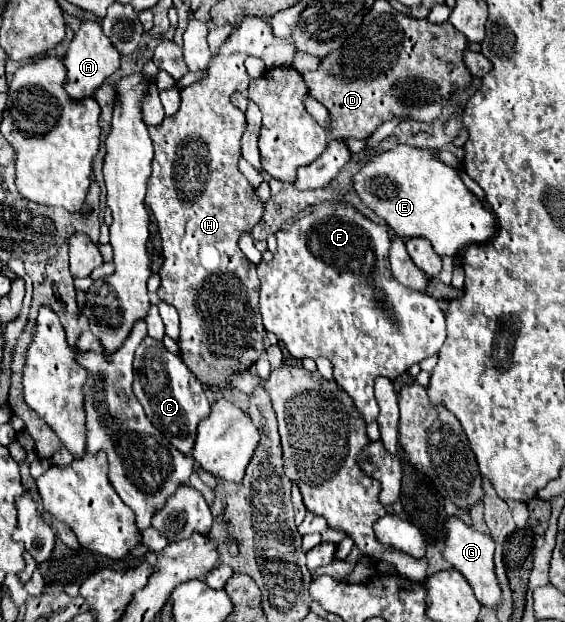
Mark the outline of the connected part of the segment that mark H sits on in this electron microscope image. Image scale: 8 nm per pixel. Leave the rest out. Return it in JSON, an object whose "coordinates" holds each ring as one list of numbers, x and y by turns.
{"coordinates":[[246,18,242,20,242,24,238,28,232,30,232,34,226,38,226,42,220,46,218,50,218,56,214,60,210,60,210,66,208,66,208,76,198,82,198,84,192,84,188,88,184,88,180,92,182,96,182,104,180,104,180,110,174,114,174,116,168,116,162,120,162,124,158,126,148,126,148,132,150,132,150,138,154,142,154,160,152,160,152,176,148,180,148,194,146,194,146,204,148,208,154,212,156,216,156,222,158,222,158,232,160,232,160,238,162,238,162,268,160,268,160,288,158,288,158,296,172,304,178,314,180,314,180,338,178,338,178,348,180,348,180,358,182,362,190,368,190,372,196,374,196,378,202,382,204,388,228,388,230,386,230,374,236,374,236,372,246,372,258,358,260,354,264,352,264,324,262,324,262,316,260,316,260,310,258,310,258,290,260,290,260,284,258,284,258,276,256,276,256,266,242,254,242,250,238,248,238,238,242,232,250,232,260,220,262,220,262,214,264,214,264,202,258,200,258,196,254,194,254,188,248,184,248,180,244,178,244,174,238,170,238,160,242,158,242,134,246,130,246,116,244,112,240,112,232,102,230,102,230,96,234,92,246,92,246,82,248,82,248,74,246,74,246,68,244,68,244,60,248,56,256,56,256,58,262,58,266,62,266,68,274,68,274,66,290,66,292,64,292,58,294,58,294,42,292,40,282,40,282,38,276,38,272,34,272,28,266,20,262,18]]}

